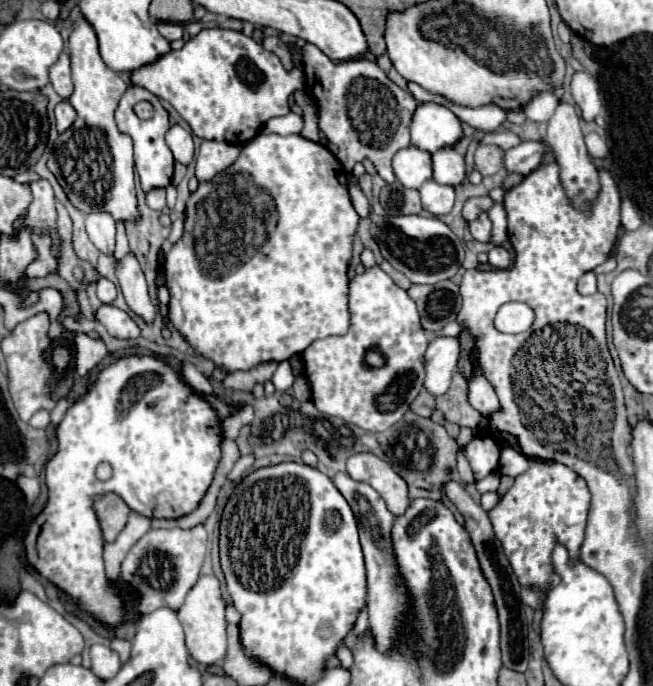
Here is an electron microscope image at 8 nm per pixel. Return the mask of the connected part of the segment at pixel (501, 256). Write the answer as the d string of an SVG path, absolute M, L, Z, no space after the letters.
M493 246L489 250L489 264L499 270L505 270L511 264L511 254L503 246Z

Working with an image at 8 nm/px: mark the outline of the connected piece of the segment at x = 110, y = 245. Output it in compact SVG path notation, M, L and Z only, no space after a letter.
M107 212L89 214L85 220L85 226L97 250L111 256L115 252L115 220Z

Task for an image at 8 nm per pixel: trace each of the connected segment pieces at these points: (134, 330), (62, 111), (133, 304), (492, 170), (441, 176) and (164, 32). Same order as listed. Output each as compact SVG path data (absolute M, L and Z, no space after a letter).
M103 304L97 310L97 318L105 318L105 328L107 330L111 330L111 332L121 330L123 334L115 334L115 336L121 336L123 340L139 338L139 328L133 322L133 318L127 312L123 312L123 310L119 310L119 308L111 306L111 304Z
M63 100L55 106L55 118L57 118L57 132L63 132L73 124L75 110L71 108L71 104L67 100Z
M127 254L121 262L117 262L117 278L119 278L121 292L125 296L129 310L137 314L145 324L151 326L157 312L149 298L145 276L133 254Z
M493 144L477 146L477 150L475 150L475 168L483 176L497 174L503 168L503 162L505 162L505 152L499 146L493 146Z
M441 148L433 154L433 178L439 184L457 186L465 176L463 156L453 148Z
M159 22L159 32L165 40L177 40L183 36L183 26L181 24L173 24L173 22Z

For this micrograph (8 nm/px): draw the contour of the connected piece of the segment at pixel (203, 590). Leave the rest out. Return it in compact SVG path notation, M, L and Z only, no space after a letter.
M201 576L199 582L189 590L189 594L179 610L179 618L181 618L183 630L185 630L187 650L189 650L191 658L203 666L211 666L211 664L221 662L225 658L225 650L227 650L225 600L223 600L219 588L221 586L215 576Z

